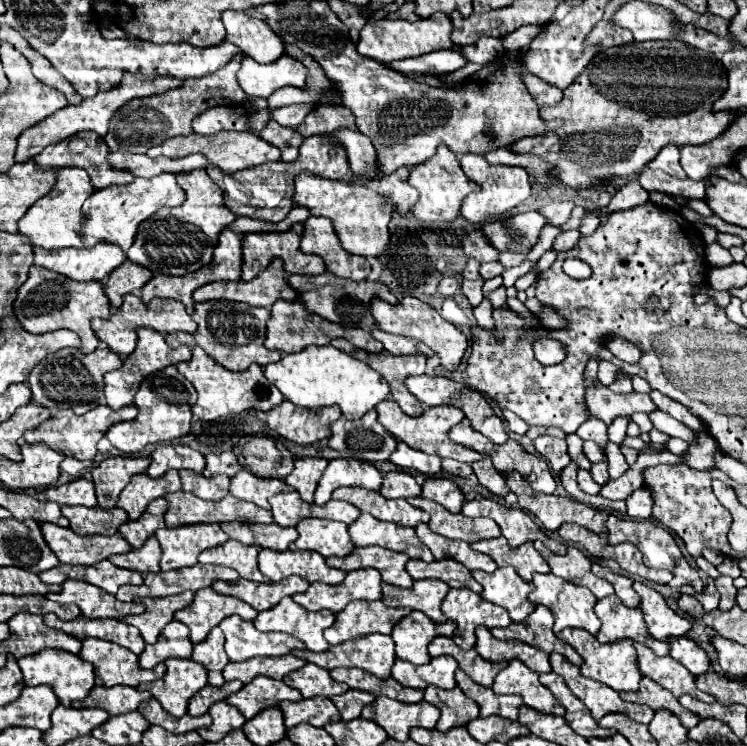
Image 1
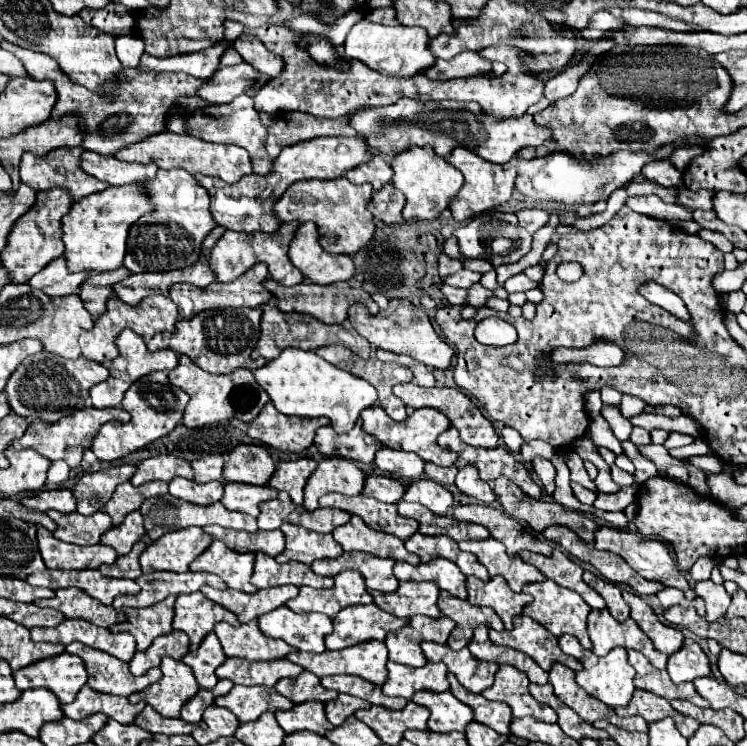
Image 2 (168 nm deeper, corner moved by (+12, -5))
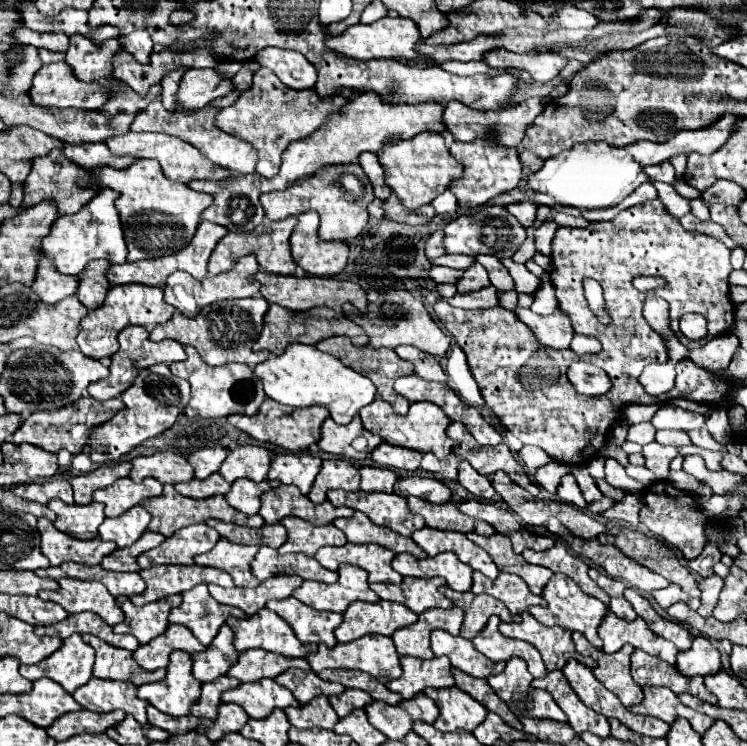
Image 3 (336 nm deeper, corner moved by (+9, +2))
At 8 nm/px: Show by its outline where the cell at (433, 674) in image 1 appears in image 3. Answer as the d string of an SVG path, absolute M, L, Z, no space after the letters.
M401 657L403 675L395 681L389 681L387 687L399 693L403 699L413 699L425 687L453 687L455 679L451 673L451 663L447 657L435 659L415 659L415 657Z

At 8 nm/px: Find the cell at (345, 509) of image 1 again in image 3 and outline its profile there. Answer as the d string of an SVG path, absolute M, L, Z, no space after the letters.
M279 485L277 489L269 489L263 493L259 515L265 519L265 523L279 523L287 515L301 517L303 521L309 521L313 525L327 525L333 523L337 517L351 517L355 511L349 507L335 507L329 501L315 505L309 501L307 495L303 495L297 487L285 487Z

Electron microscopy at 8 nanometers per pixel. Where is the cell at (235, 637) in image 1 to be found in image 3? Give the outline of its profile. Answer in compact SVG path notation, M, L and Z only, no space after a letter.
M263 609L245 621L231 617L227 619L227 625L235 631L237 651L265 649L287 657L305 657L311 653L311 645L301 643L289 623L269 609Z

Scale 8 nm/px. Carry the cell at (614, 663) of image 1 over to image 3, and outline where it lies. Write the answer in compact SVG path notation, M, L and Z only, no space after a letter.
M573 633L573 641L579 655L593 657L597 661L597 667L593 669L595 677L605 685L605 689L615 693L625 707L633 707L643 701L643 689L633 681L629 673L633 653L631 645L623 645L623 649L619 649L617 653L607 655L595 649L581 633Z

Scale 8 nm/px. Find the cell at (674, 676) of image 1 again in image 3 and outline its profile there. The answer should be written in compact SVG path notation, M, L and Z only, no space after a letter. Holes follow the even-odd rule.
M635 649L633 657L631 657L631 675L633 675L635 681L645 681L645 683L639 683L641 687L645 687L645 685L667 687L677 695L691 693L705 703L711 703L711 705L717 703L715 695L707 691L703 677L687 679L673 665L669 665L669 663L657 659L657 657L651 657L651 655L647 655L639 649ZM647 681L655 681L655 683L647 683Z

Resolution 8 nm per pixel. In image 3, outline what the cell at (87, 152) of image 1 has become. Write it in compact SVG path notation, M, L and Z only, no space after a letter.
M53 149L53 151L51 151L49 155L45 155L43 159L35 159L33 169L31 169L29 177L27 177L25 183L23 183L25 197L23 197L23 205L21 205L21 207L33 207L33 205L49 199L49 201L53 201L53 203L57 205L59 215L77 213L77 211L99 191L97 187L89 187L89 189L77 187L75 181L77 181L79 177L89 177L89 173L87 173L83 167L75 167L75 163L71 163L69 159L65 159L61 149Z

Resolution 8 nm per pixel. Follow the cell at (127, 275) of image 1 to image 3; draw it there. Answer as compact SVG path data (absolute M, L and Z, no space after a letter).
M97 259L97 261L91 261L79 273L79 287L75 295L87 309L97 309L103 305L103 299L111 287L105 279L107 267L109 267L107 259Z

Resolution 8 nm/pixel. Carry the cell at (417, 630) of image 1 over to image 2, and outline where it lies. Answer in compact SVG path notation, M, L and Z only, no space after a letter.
M412 616L410 622L386 636L388 646L388 658L396 664L414 666L420 668L426 664L426 658L420 650L420 644L424 640L432 640L438 644L444 644L450 636L450 630L454 628L454 622L446 616L442 618L428 618L428 616Z

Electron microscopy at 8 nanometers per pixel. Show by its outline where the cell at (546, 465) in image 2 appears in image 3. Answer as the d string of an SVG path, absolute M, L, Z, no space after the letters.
M565 475L565 477L561 479L561 485L559 485L559 489L557 489L557 497L559 497L559 501L571 503L571 505L581 507L581 509L587 505L587 501L583 499L583 493L581 493L579 485L575 483L575 477L573 477L573 475Z

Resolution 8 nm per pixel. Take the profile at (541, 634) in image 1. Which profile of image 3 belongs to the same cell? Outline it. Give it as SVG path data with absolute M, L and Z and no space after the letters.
M523 613L521 615L521 623L501 623L499 625L501 633L513 639L523 639L531 645L535 645L545 661L545 667L549 671L553 669L563 669L565 663L573 657L577 661L581 661L587 667L595 667L597 663L593 659L581 657L575 651L573 639L571 639L571 631L561 629L561 627L545 627L541 625L537 619L533 619L533 615Z

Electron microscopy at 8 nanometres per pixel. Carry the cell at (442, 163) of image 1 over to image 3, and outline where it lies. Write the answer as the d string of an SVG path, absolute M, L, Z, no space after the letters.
M423 131L411 139L389 139L379 151L379 161L385 169L385 183L395 191L407 209L417 209L431 203L449 187L451 179L461 175L461 163L453 159L443 137L433 131Z

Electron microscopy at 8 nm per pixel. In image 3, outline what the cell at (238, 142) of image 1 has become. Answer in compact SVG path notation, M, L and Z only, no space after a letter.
M129 131L127 135L117 135L105 141L105 145L115 153L115 155L131 155L131 157L151 157L161 163L163 173L167 179L177 181L177 183L189 183L193 179L209 179L209 181L221 181L229 177L229 171L225 167L215 167L209 159L203 159L203 153L191 147L189 143L183 143L183 139L175 139L171 135L159 135L159 133L133 133Z

